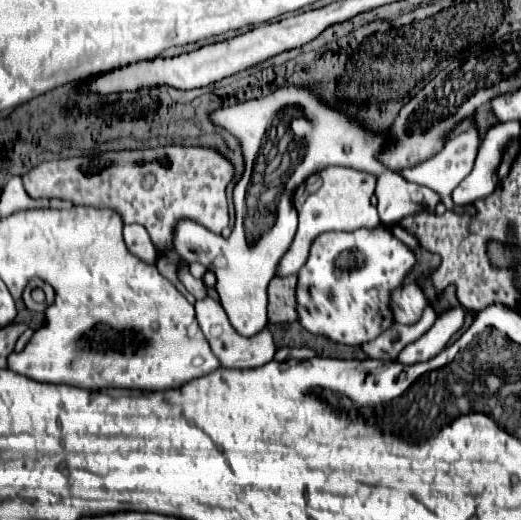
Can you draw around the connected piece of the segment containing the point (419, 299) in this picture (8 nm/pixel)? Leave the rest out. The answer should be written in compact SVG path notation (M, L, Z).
M417 284L399 286L391 294L393 318L399 324L415 324L421 318L425 306L427 306L427 300Z

